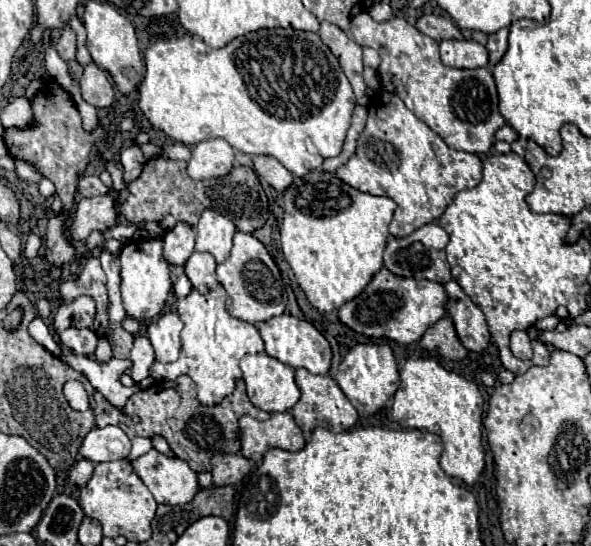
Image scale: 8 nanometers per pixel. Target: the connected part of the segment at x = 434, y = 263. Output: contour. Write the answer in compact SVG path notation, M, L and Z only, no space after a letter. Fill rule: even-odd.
M438 222L424 224L418 230L414 230L410 236L388 240L388 246L384 250L384 266L400 276L418 276L446 284L446 280L450 280L450 266L446 262L446 250L444 250L448 240L450 234Z

